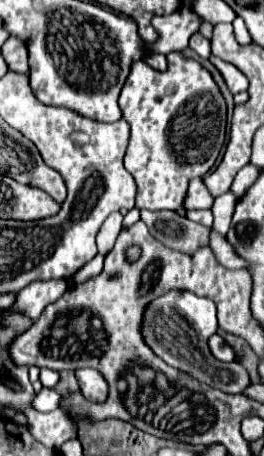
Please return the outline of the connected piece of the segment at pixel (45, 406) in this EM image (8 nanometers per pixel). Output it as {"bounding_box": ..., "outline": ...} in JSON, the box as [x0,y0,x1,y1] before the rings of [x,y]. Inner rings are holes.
{"bounding_box":[33,390,59,412],"outline":[[[51,390],[51,400],[33,400],[33,408],[37,412],[51,412],[51,410],[55,410],[59,406],[57,398],[59,398],[59,394]]]}

